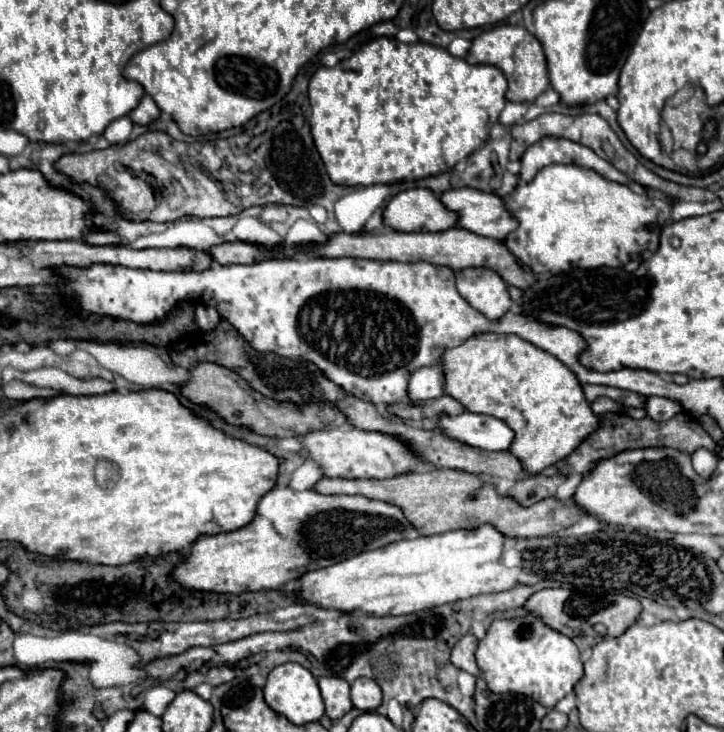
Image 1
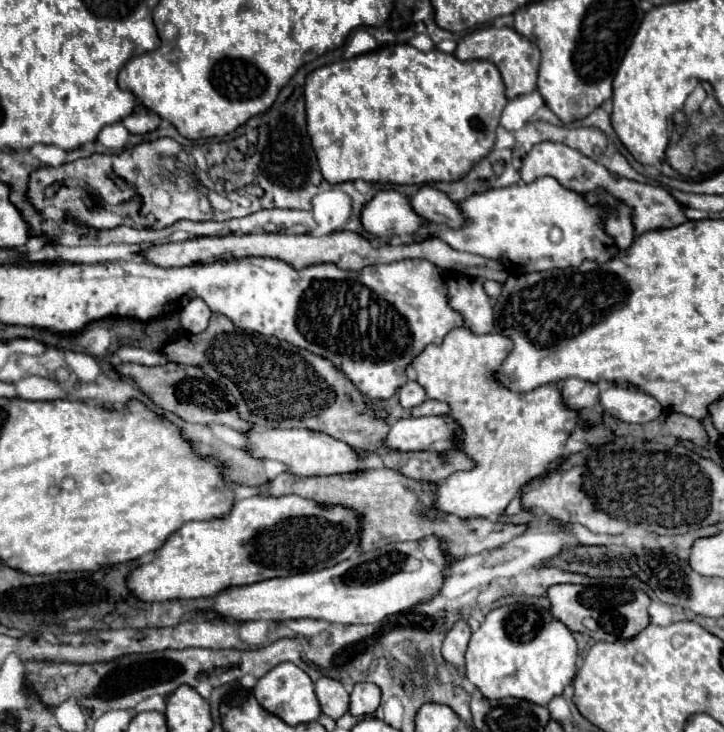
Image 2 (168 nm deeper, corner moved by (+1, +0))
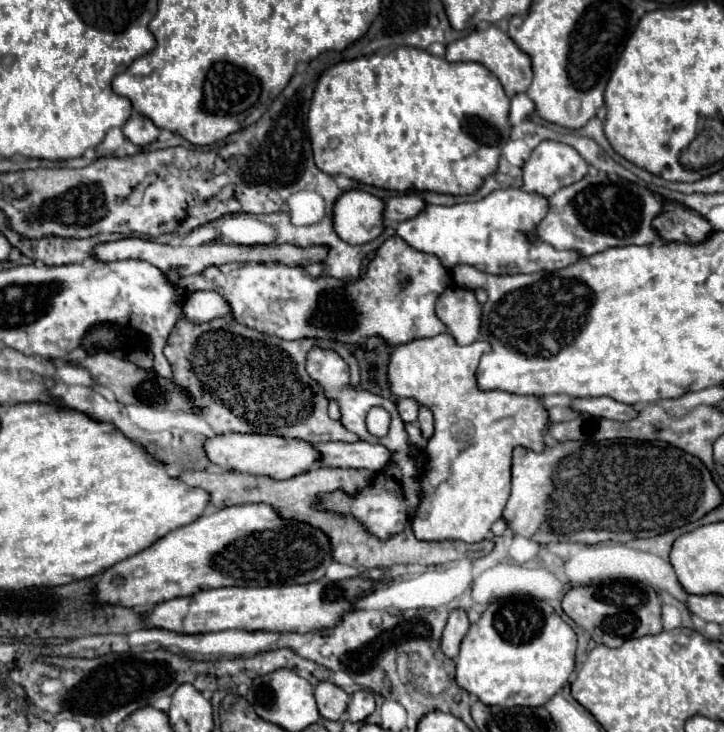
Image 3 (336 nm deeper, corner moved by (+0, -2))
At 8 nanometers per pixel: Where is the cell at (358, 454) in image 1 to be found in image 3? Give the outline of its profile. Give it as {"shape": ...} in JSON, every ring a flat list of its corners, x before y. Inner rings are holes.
{"shape":[[226,433,206,441,206,453,212,463,222,467,232,467,238,473,268,475,272,479,290,479,310,471,322,463,322,453,304,439,288,439,278,435,258,435,258,433]]}

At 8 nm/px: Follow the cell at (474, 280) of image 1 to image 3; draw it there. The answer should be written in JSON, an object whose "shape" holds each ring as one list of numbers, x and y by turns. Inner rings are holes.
{"shape":[[450,287,436,303,436,315,446,323,448,331,462,345,470,345,480,337,482,307,470,289]]}

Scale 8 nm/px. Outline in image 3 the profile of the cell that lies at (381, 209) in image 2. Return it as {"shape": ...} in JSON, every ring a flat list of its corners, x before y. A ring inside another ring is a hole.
{"shape":[[346,191,334,203,336,233,350,245,360,245,384,233,382,211,386,203,366,191]]}

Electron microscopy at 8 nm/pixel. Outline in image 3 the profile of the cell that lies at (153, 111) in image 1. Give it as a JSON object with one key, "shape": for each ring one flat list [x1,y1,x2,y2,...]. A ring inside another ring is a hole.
{"shape":[[132,113,132,117,124,123,122,127,122,133,126,135,126,139,130,139,134,145,140,145,140,147,146,147,148,143,152,143,158,135,160,135,160,129,144,115,140,113]]}

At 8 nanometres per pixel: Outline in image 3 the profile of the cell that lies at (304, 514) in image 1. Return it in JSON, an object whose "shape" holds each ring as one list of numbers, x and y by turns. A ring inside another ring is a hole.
{"shape":[[266,503,232,505,170,531,152,547,106,569,98,577,96,595,102,603,142,609,222,585,266,587,318,581,332,561,332,543,322,529,292,517,284,519]]}

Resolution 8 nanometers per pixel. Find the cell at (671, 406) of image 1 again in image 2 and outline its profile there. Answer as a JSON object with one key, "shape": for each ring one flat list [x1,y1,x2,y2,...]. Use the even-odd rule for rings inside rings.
{"shape":[[611,385,599,395,603,413,627,423,649,423,663,413,661,403,643,391]]}

